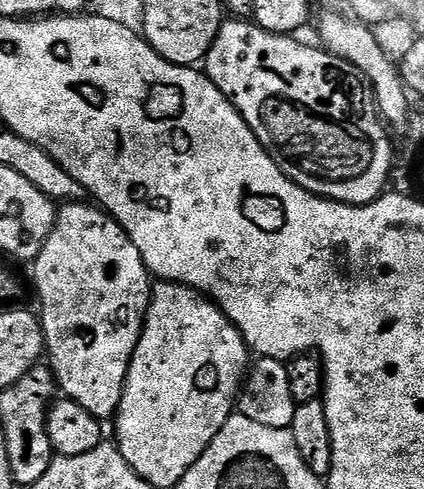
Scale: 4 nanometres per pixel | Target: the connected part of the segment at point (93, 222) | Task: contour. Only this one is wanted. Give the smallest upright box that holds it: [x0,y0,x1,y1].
[34,200,153,420]

